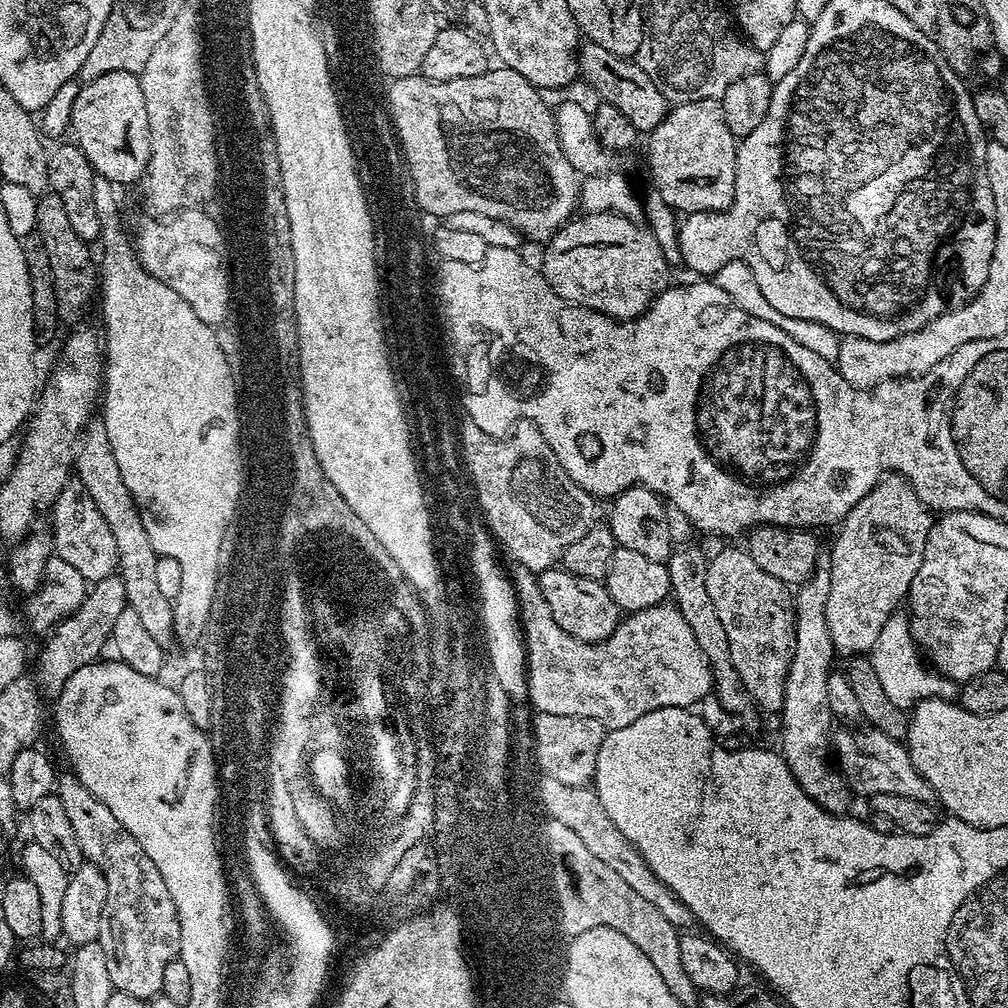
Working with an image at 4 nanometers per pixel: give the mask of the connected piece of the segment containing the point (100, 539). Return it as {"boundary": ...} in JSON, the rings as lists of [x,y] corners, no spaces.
{"boundary":[[[73,479],[64,485],[64,489],[51,506],[51,516],[50,539],[54,545],[55,555],[70,562],[70,566],[74,566],[74,570],[78,570],[78,574],[82,574],[84,580],[95,582],[117,571],[114,534],[110,534],[110,526],[106,526],[106,518],[102,518],[98,506],[94,506],[94,498],[90,498],[86,486],[82,486],[80,479]]]}

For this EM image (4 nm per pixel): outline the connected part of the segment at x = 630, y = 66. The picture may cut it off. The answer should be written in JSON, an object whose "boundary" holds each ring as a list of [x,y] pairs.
{"boundary":[[[589,40],[579,47],[577,60],[581,81],[592,87],[601,101],[616,106],[624,116],[628,117],[628,121],[632,123],[637,133],[652,132],[659,122],[662,122],[670,102],[635,61],[611,54],[610,50],[605,50]]]}

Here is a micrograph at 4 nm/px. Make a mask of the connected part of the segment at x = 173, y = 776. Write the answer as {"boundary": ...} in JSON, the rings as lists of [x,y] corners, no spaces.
{"boundary":[[[97,662],[82,666],[82,670],[75,672],[66,682],[60,695],[55,697],[56,736],[60,739],[60,748],[64,751],[65,758],[68,759],[67,767],[75,771],[82,786],[86,786],[86,790],[90,790],[90,794],[94,794],[94,798],[98,798],[102,802],[106,802],[106,806],[110,806],[114,818],[118,818],[118,822],[122,822],[122,826],[126,826],[126,830],[130,830],[130,834],[134,834],[134,838],[138,838],[138,846],[142,846],[142,850],[146,850],[146,854],[150,854],[150,862],[154,862],[154,866],[158,866],[158,871],[162,873],[162,878],[166,878],[166,890],[170,890],[170,898],[174,898],[176,913],[180,915],[180,954],[178,959],[186,962],[186,970],[190,970],[190,976],[217,976],[219,978],[217,987],[223,991],[224,962],[220,953],[224,948],[224,939],[229,941],[234,935],[233,931],[228,929],[228,917],[230,919],[233,917],[234,909],[233,901],[230,899],[228,880],[225,876],[225,861],[222,858],[220,860],[220,848],[216,845],[216,822],[218,823],[220,802],[216,755],[212,750],[207,733],[196,728],[190,714],[186,714],[186,706],[182,706],[182,698],[175,687],[167,688],[162,682],[163,679],[138,674],[138,670],[125,664],[104,663]]]}

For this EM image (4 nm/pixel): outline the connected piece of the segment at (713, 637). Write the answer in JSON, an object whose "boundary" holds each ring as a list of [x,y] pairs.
{"boundary":[[[680,546],[673,551],[666,565],[669,572],[669,586],[671,599],[698,638],[698,646],[706,658],[706,662],[712,667],[712,692],[725,714],[740,720],[740,724],[746,731],[752,732],[760,724],[762,719],[756,704],[750,698],[746,686],[742,686],[742,678],[738,678],[738,670],[734,670],[734,662],[730,658],[730,642],[726,642],[726,629],[722,627],[722,621],[714,610],[714,602],[710,599],[710,593],[706,591],[706,570],[709,557],[695,546]]]}

